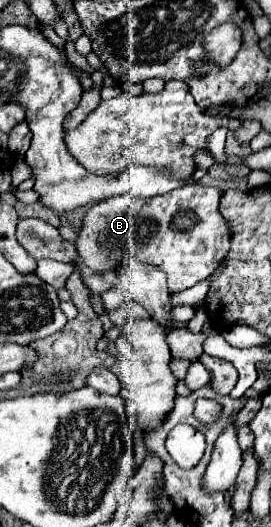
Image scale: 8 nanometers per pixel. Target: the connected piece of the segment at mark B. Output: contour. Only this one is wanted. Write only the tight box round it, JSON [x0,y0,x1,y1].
[76,183,230,291]

